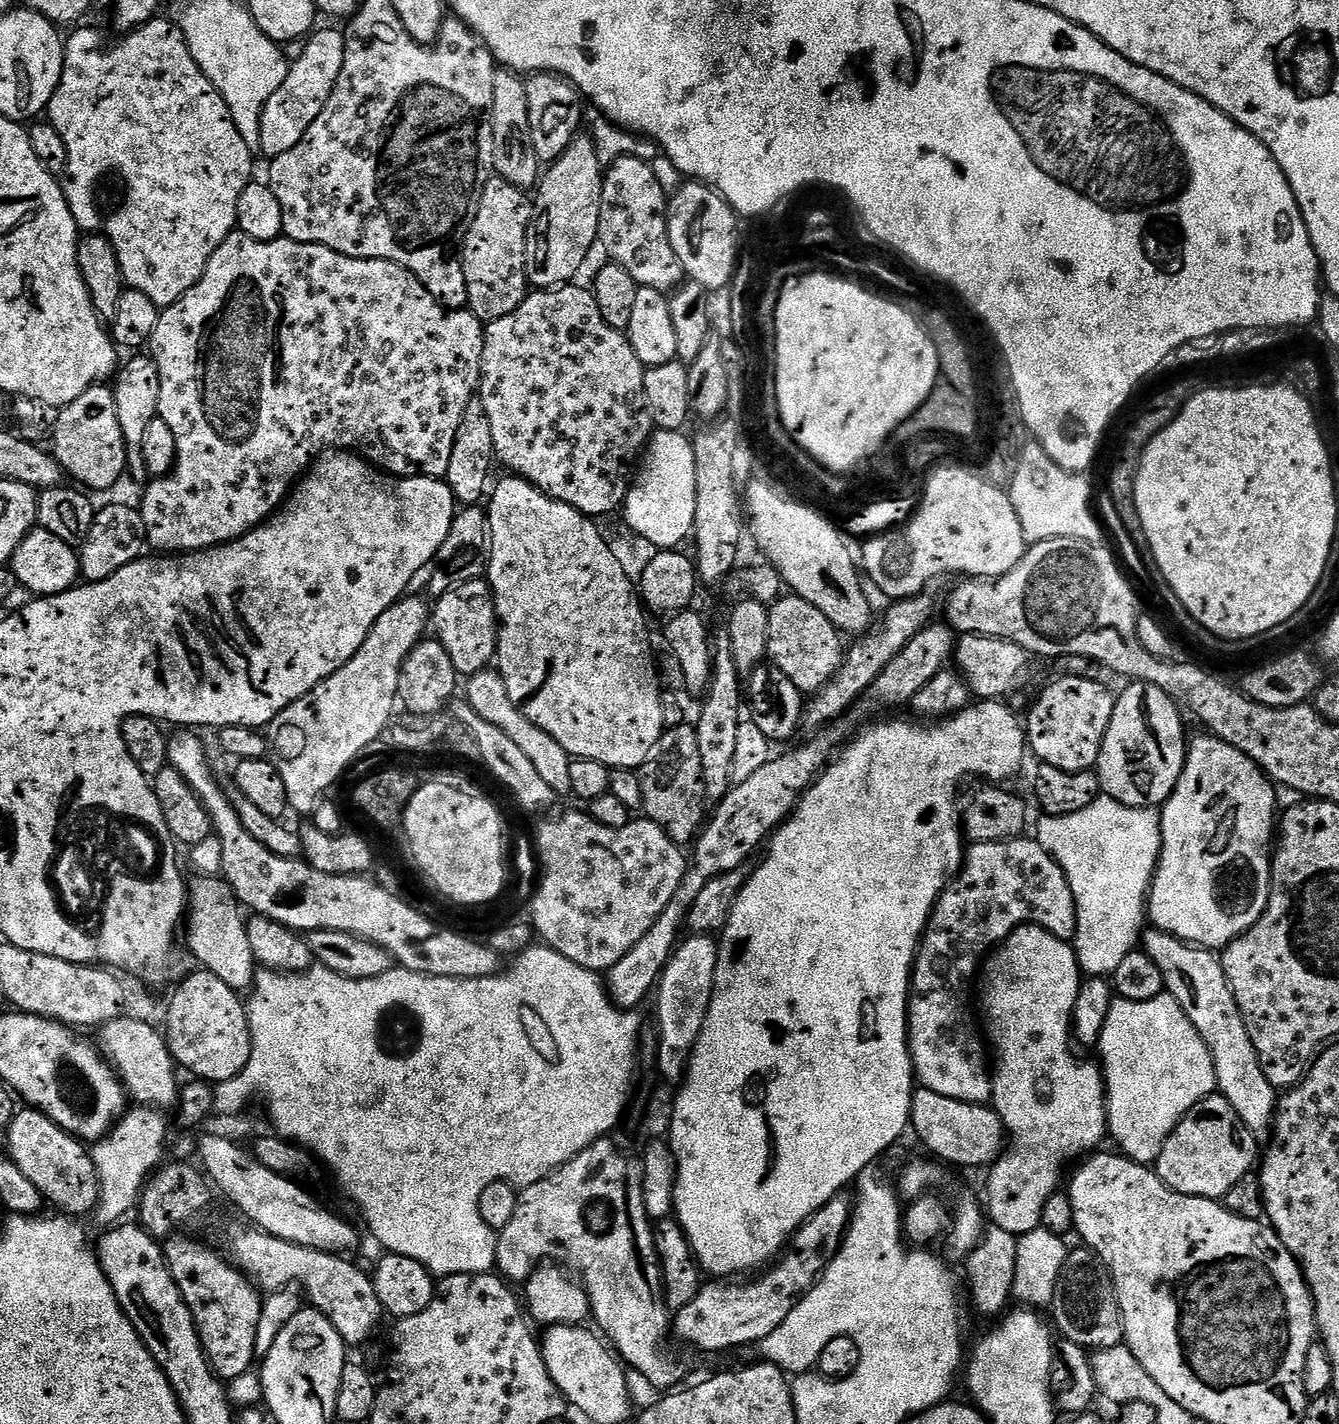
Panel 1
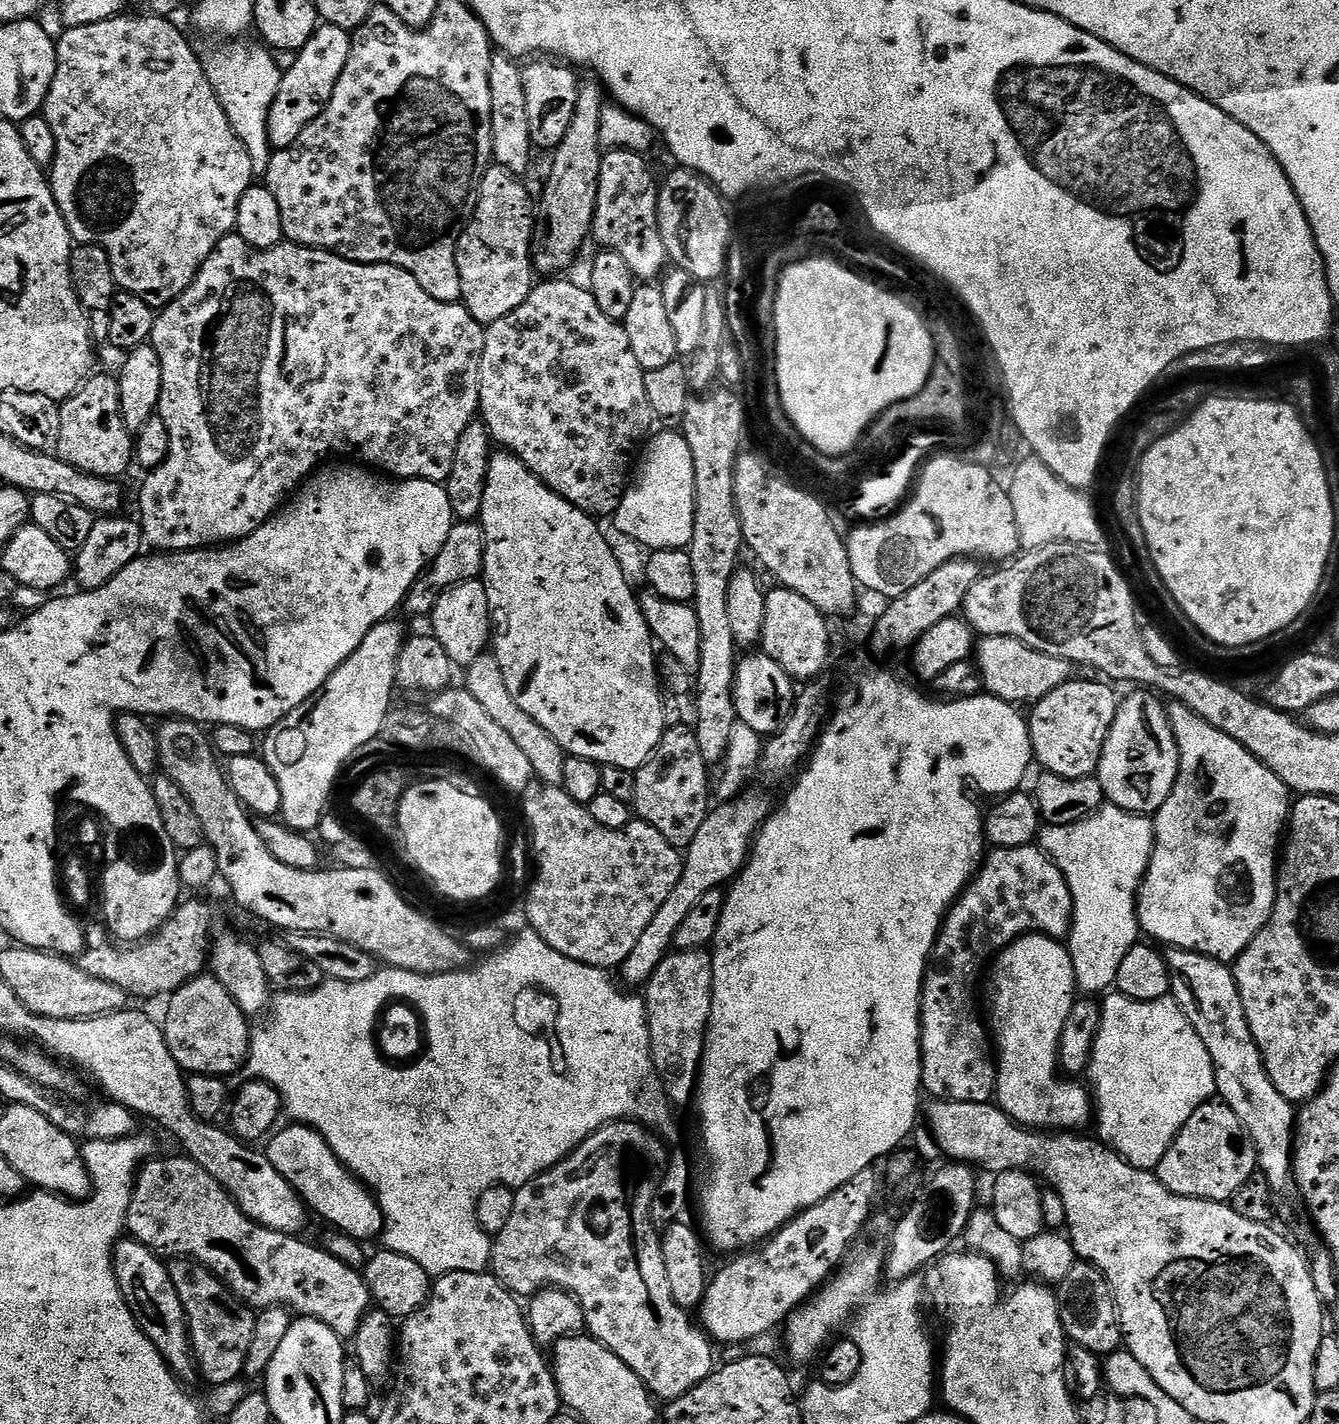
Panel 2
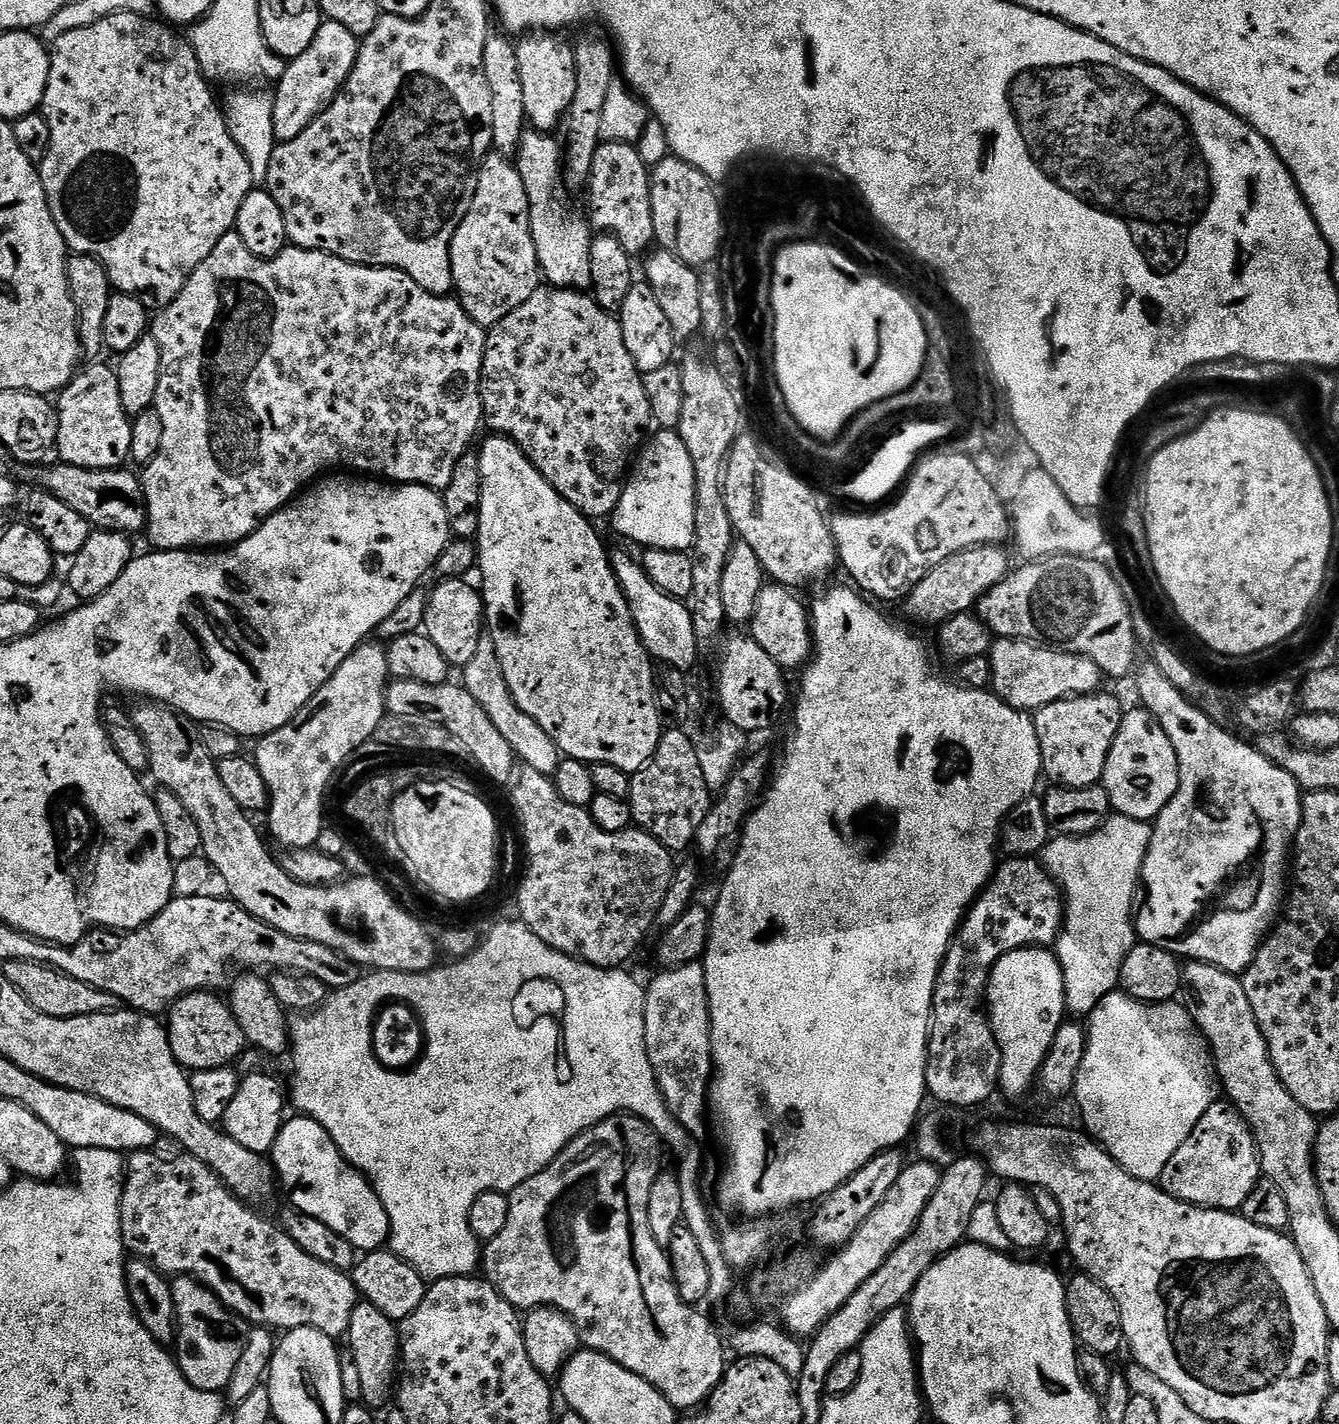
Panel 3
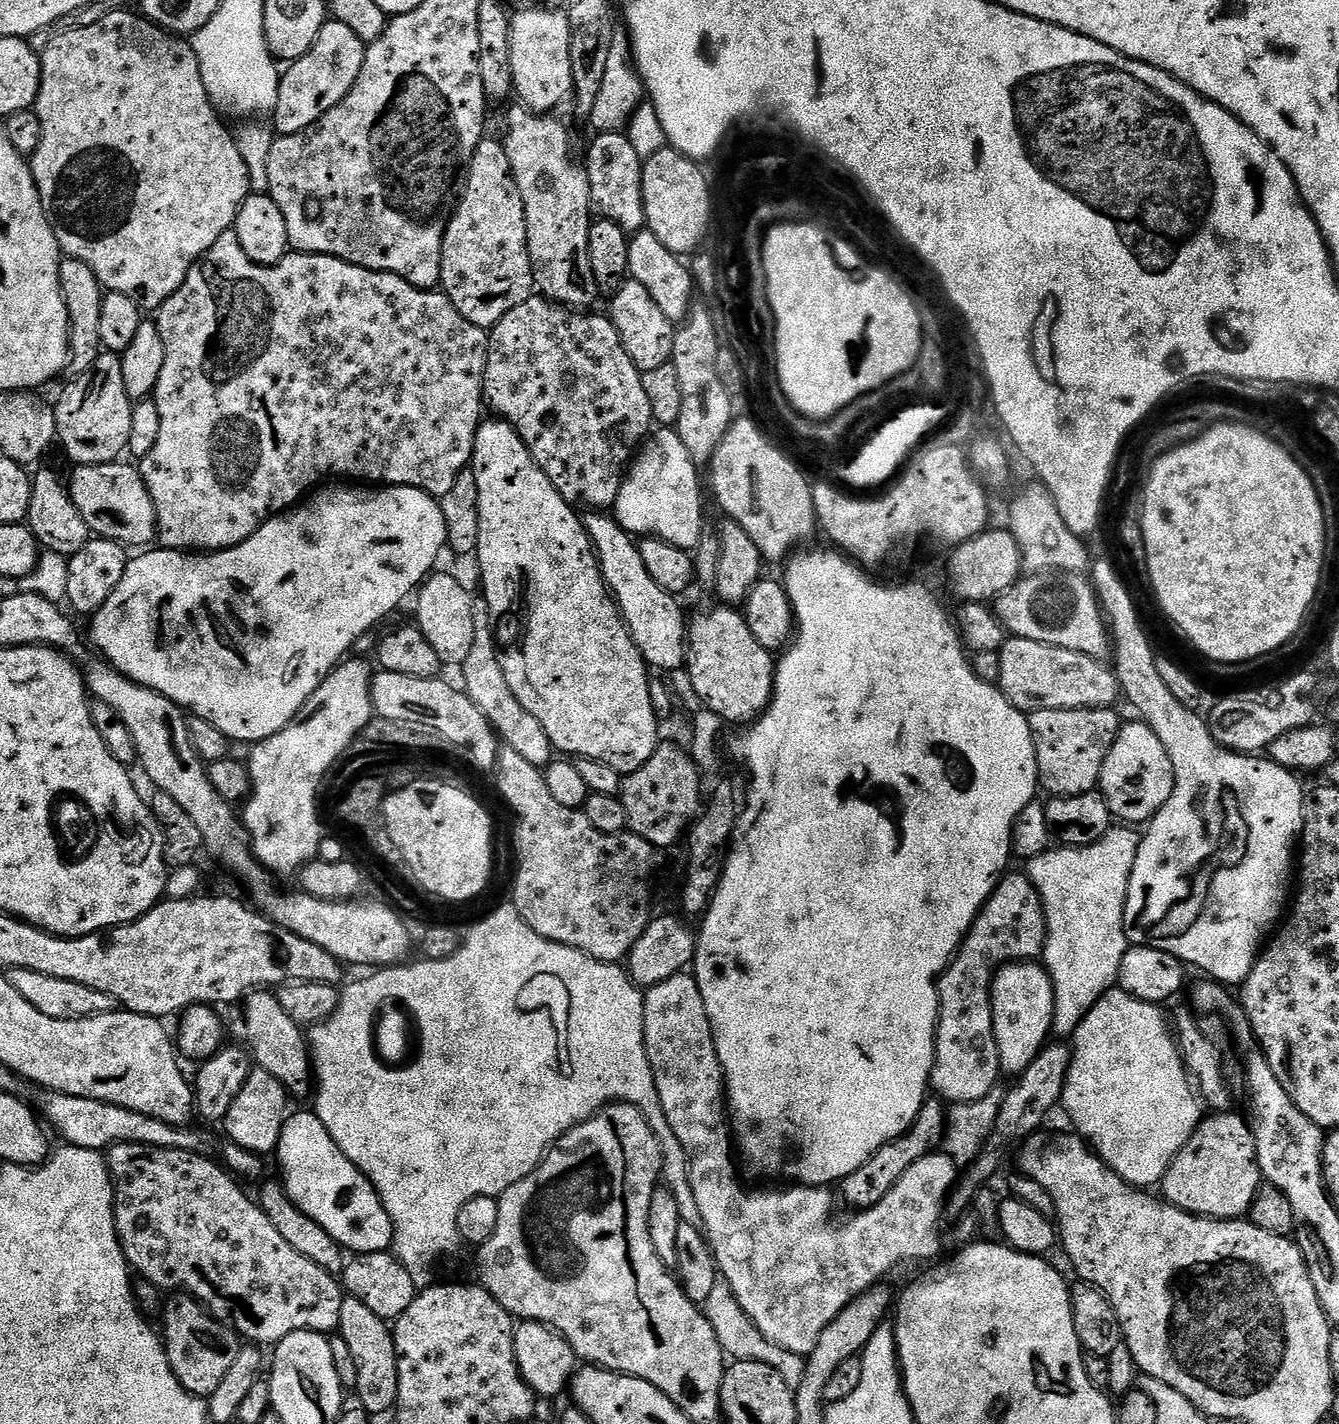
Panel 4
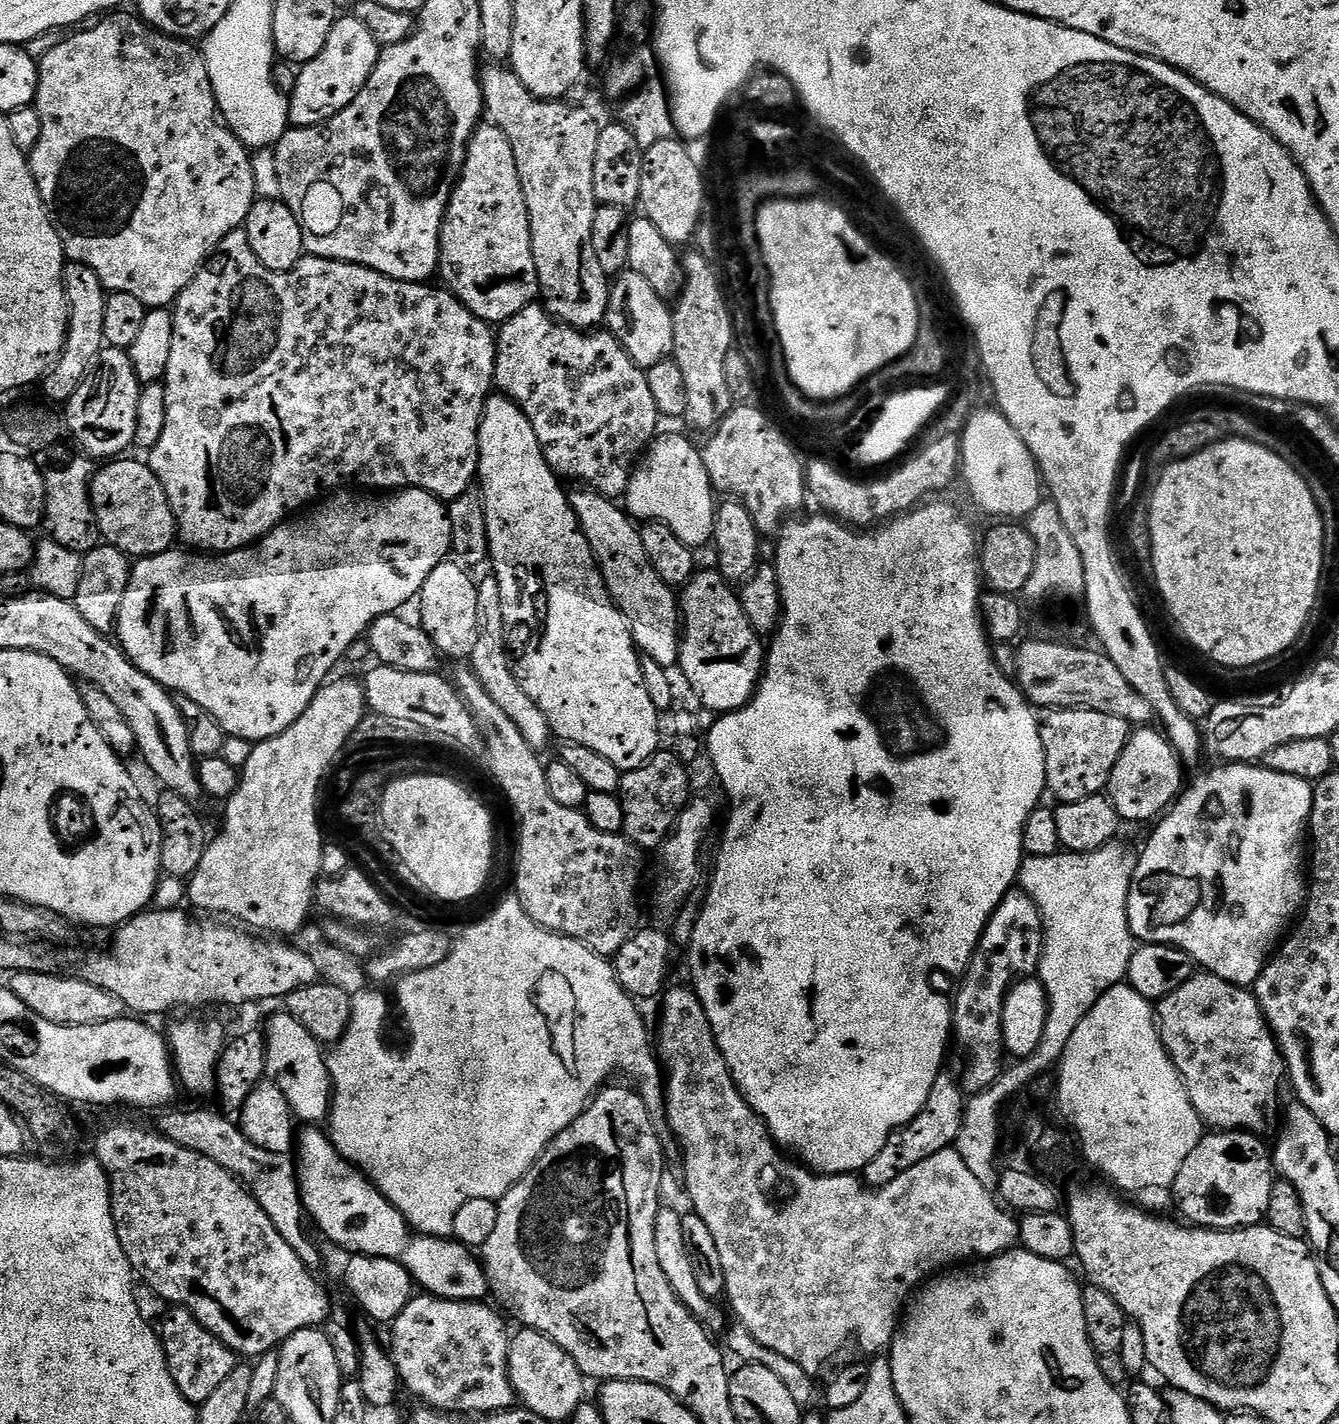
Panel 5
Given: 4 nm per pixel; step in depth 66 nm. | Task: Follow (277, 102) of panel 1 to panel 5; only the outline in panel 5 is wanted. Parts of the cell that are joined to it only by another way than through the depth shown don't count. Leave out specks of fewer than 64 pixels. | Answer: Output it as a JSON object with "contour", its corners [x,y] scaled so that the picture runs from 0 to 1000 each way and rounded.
{"contour":[[[264,10],[252,13],[237,41],[226,46],[221,51],[221,60],[214,70],[216,88],[219,90],[231,90],[258,77],[258,74],[267,69],[270,60],[273,60],[284,40],[284,34],[279,24],[276,24]]]}

